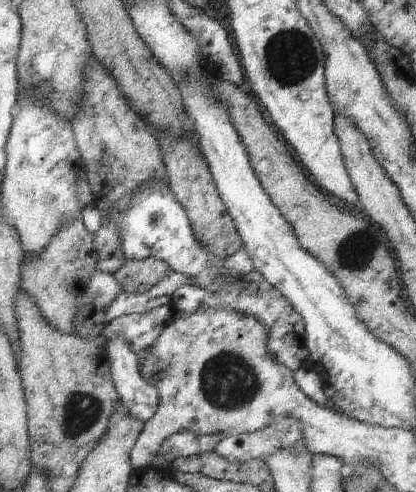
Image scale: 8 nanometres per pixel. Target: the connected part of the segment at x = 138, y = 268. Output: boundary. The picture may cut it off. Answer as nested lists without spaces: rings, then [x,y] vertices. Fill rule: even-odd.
[[[148,257],[145,259],[127,259],[123,267],[114,275],[119,284],[126,285],[126,282],[137,282],[137,293],[144,293],[153,288],[164,276],[170,273],[169,266],[161,260]]]

